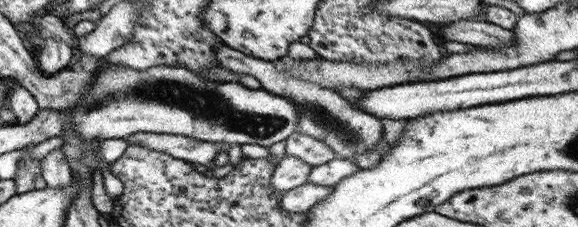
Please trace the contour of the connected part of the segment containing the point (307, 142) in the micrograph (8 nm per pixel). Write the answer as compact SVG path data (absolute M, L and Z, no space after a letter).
M301 132L289 134L285 141L284 154L301 159L303 163L309 163L311 168L336 158L336 154L322 141Z

